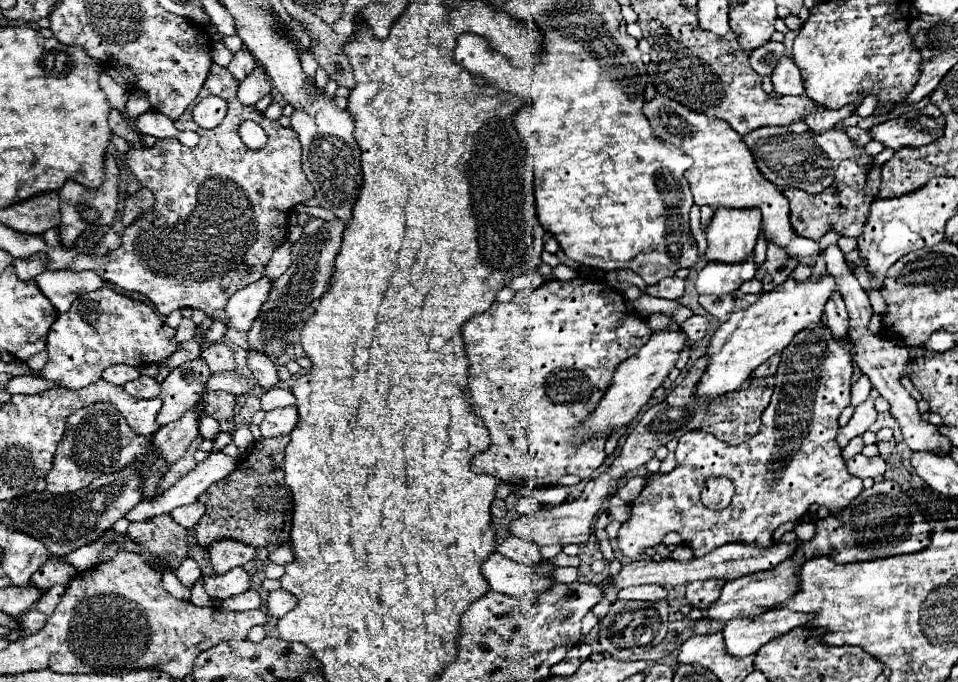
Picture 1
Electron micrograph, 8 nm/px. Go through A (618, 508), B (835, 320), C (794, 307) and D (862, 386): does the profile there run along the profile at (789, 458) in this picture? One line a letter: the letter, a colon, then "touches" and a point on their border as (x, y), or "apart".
A: touches (629, 514)
B: touches (831, 333)
C: touches (796, 335)
D: touches (850, 394)

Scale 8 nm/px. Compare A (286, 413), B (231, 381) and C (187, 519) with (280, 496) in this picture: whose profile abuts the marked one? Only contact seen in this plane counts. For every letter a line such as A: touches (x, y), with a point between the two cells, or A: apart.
A: touches (274, 436)
B: apart
C: touches (204, 513)

